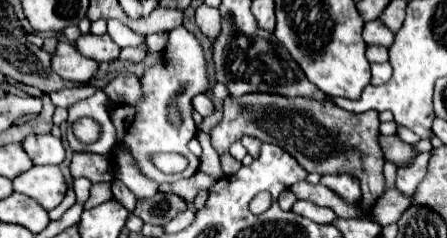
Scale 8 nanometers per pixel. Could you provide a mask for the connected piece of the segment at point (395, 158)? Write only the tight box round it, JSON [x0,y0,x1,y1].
[378,136,420,168]

